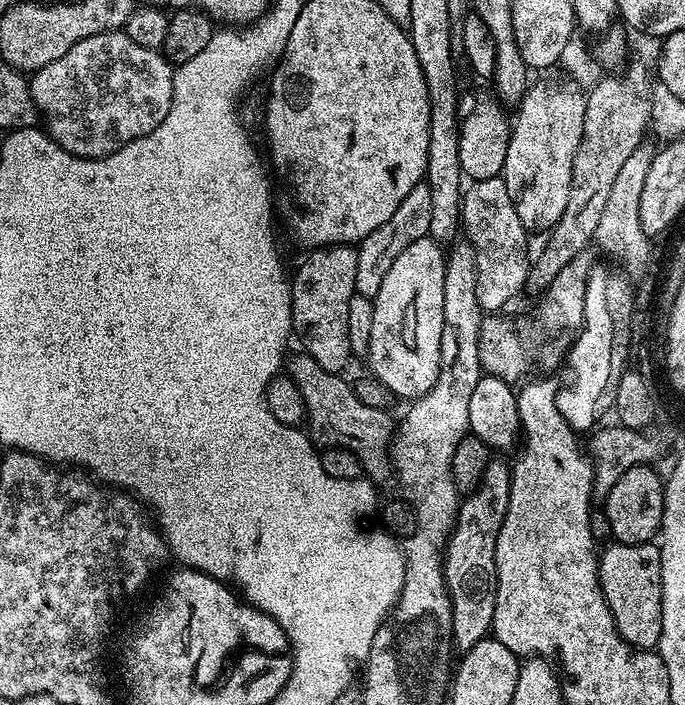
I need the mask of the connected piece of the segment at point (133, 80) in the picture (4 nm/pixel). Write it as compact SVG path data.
M122 30L107 32L106 34L94 34L94 38L82 38L82 42L70 46L70 50L66 50L66 54L62 54L62 58L58 58L55 62L50 62L50 66L42 66L38 71L31 73L32 101L36 103L36 109L40 112L43 127L48 135L52 137L52 141L58 146L62 146L67 152L75 156L86 156L89 158L109 156L117 152L122 146L134 142L134 138L142 138L146 134L150 134L160 125L162 118L166 118L166 114L170 110L170 102L172 101L173 71L173 65L157 49L138 46L138 42L133 42Z

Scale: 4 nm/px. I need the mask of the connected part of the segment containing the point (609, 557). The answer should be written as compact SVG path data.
M609 543L609 548L599 553L600 589L608 603L614 626L620 637L633 648L652 650L659 645L662 634L662 562L660 550L655 543L617 544Z

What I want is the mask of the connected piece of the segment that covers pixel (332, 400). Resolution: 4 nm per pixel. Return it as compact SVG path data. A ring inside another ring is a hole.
M299 355L292 361L287 361L286 372L297 384L302 398L305 399L306 428L311 439L324 448L349 448L360 459L363 475L367 479L377 485L384 484L387 480L389 483L394 476L390 451L394 443L394 420L392 424L391 418L382 409L359 400L355 390L343 380L343 375L322 370L322 366L318 366L312 356Z

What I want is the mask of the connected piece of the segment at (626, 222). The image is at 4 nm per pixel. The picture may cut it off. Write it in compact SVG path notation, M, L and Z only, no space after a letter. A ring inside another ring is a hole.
M645 142L626 158L620 168L614 186L610 190L606 207L602 210L602 218L598 221L598 230L594 237L595 247L600 247L608 256L613 256L625 269L638 265L648 253L648 240L642 230L642 218L638 214L638 206L642 206L642 189L646 182L646 173L650 170L650 162L654 155L651 143Z

